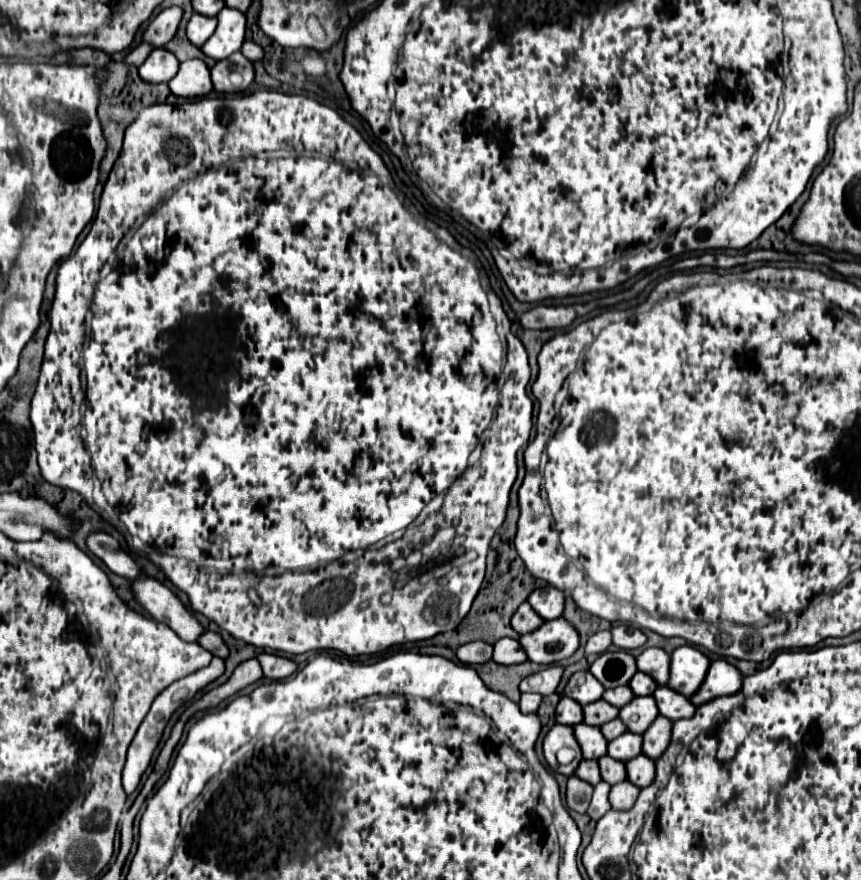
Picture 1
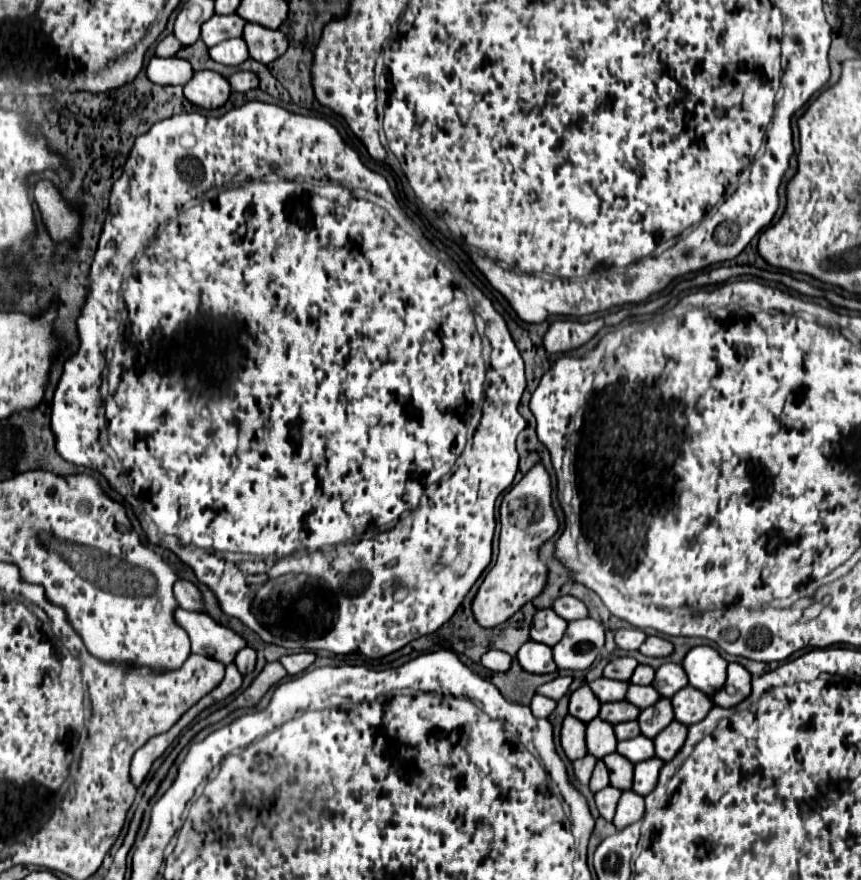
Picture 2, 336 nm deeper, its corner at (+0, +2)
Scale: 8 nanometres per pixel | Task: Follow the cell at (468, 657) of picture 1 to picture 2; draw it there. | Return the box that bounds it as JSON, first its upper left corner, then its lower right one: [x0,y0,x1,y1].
[481,650,511,672]

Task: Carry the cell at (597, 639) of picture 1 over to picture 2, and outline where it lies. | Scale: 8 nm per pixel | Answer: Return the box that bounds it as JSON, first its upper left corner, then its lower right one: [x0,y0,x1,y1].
[615,628,647,650]

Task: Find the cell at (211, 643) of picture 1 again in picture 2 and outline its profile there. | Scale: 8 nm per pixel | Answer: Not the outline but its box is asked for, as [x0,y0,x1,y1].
[235,646,255,674]

